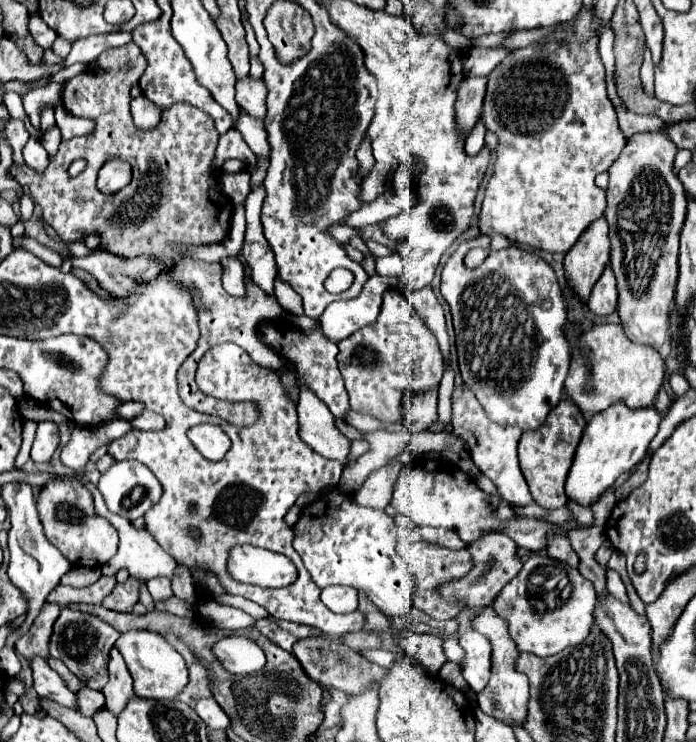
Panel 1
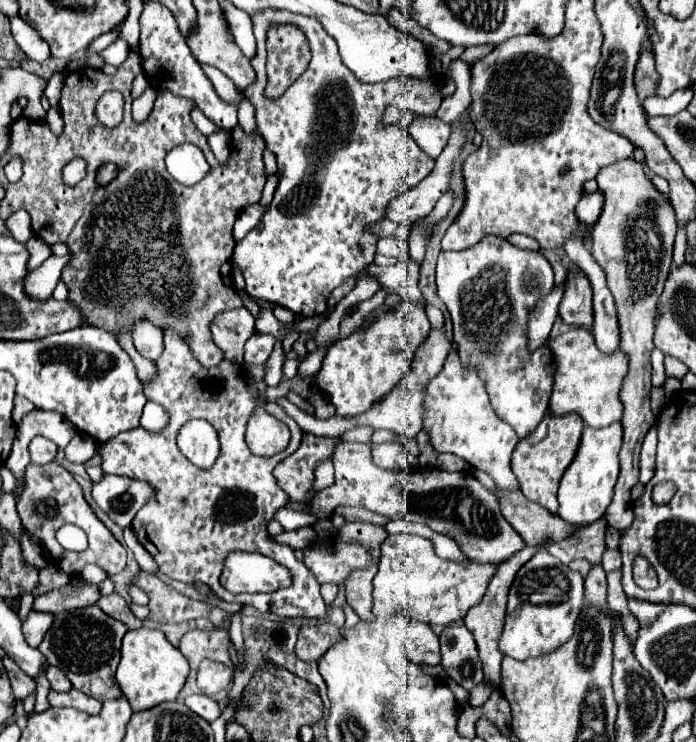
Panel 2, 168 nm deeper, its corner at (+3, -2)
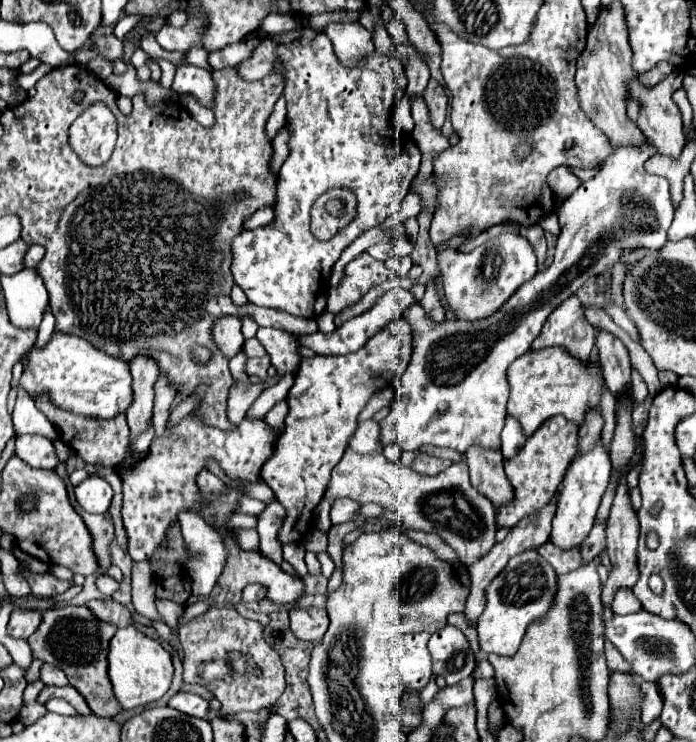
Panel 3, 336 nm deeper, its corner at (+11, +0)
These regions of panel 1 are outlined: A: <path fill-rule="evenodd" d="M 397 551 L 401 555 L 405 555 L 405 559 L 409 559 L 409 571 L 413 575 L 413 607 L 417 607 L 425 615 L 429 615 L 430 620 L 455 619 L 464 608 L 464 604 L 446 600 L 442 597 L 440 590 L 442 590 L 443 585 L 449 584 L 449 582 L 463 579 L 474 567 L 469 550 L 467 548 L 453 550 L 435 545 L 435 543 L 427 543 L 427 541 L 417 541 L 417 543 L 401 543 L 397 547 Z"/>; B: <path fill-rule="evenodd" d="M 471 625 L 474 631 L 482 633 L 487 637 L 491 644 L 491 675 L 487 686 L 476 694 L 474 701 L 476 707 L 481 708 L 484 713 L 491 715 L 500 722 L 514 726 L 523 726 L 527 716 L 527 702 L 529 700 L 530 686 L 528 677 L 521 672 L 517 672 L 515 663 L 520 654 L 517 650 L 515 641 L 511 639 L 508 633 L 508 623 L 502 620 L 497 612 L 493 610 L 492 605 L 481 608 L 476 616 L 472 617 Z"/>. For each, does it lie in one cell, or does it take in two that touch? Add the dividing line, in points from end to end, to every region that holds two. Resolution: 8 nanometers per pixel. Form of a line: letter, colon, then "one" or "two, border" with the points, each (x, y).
A: one
B: one

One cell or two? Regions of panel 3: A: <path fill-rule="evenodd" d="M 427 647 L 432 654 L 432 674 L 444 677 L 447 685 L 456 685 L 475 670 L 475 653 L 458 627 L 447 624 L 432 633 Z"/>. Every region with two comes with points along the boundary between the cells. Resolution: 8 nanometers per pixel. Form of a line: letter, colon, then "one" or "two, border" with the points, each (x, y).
A: one

